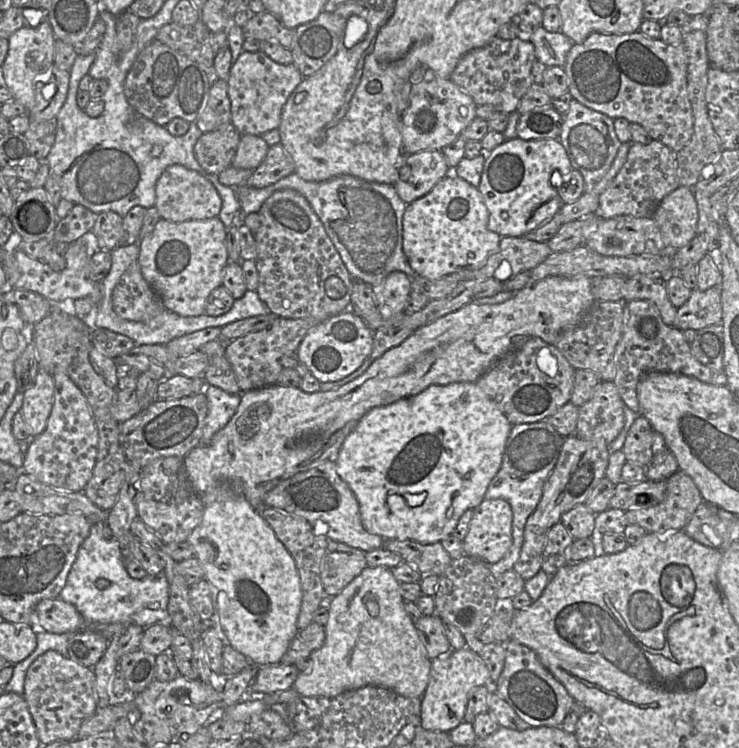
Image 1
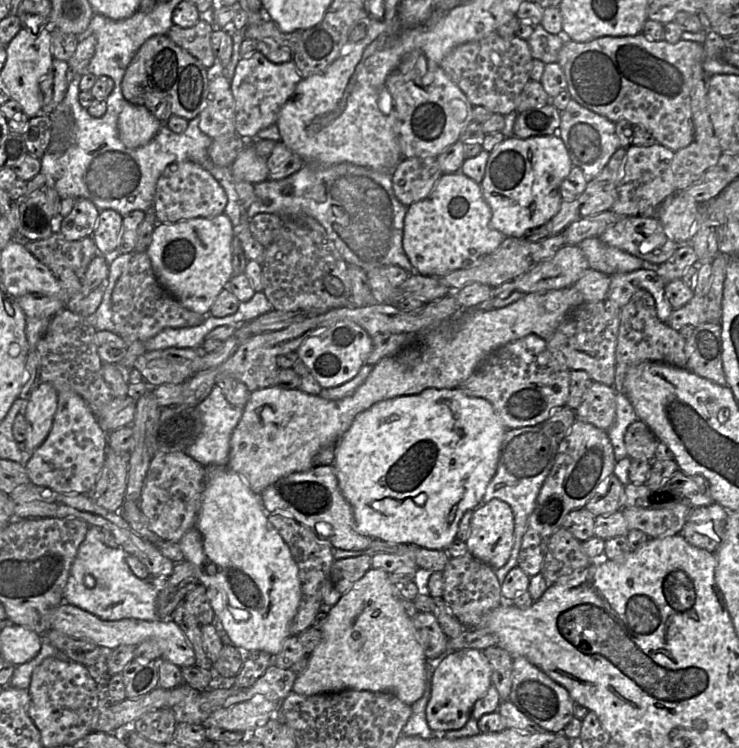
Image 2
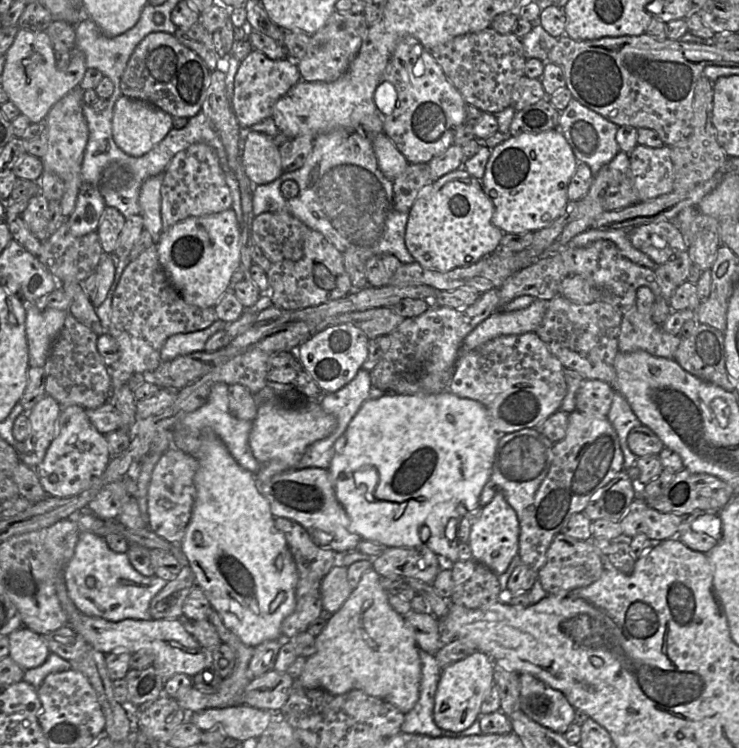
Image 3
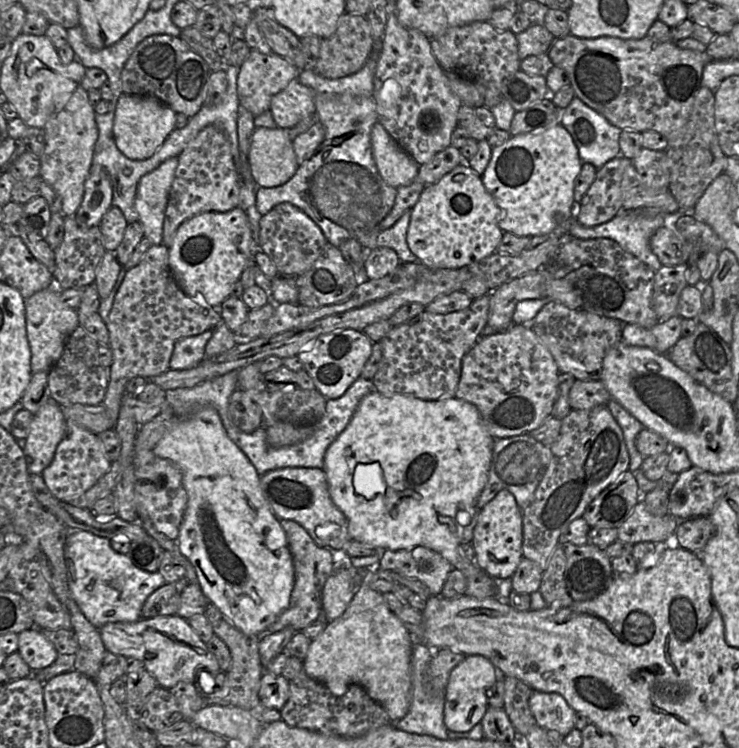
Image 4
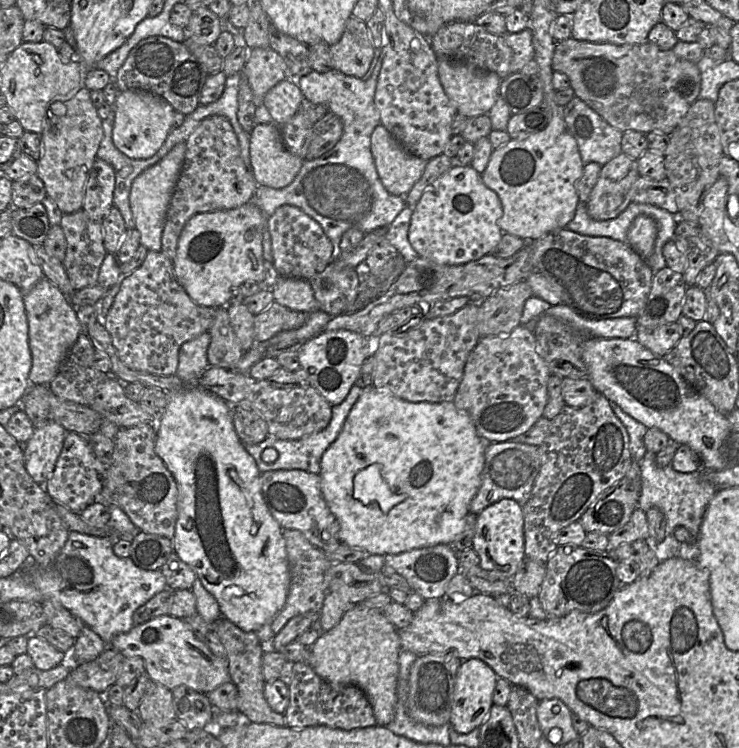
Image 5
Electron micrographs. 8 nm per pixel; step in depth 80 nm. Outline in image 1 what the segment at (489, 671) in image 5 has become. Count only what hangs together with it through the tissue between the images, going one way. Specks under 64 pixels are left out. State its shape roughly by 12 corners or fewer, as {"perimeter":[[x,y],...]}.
{"perimeter":[[468,647],[432,660],[421,697],[424,730],[463,722],[469,692],[490,686]]}

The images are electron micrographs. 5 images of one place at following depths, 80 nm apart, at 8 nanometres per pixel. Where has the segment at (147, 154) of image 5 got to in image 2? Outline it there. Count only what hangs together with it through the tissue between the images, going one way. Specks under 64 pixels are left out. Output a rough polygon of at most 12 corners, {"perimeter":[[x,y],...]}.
{"perimeter":[[128,101],[118,117],[128,148],[149,143],[166,124]]}

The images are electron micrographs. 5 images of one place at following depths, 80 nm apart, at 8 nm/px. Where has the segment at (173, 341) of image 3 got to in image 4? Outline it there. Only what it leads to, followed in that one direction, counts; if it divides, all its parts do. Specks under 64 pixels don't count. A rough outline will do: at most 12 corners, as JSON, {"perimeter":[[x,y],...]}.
{"perimeter":[[213,329],[176,341],[172,370],[197,367]]}

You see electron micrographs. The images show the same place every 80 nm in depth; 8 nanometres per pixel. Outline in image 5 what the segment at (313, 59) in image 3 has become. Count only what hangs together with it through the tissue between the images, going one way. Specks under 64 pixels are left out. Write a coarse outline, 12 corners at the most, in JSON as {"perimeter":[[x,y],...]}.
{"perimeter":[[352,16],[329,47],[332,70],[362,79],[374,52],[367,25]]}

